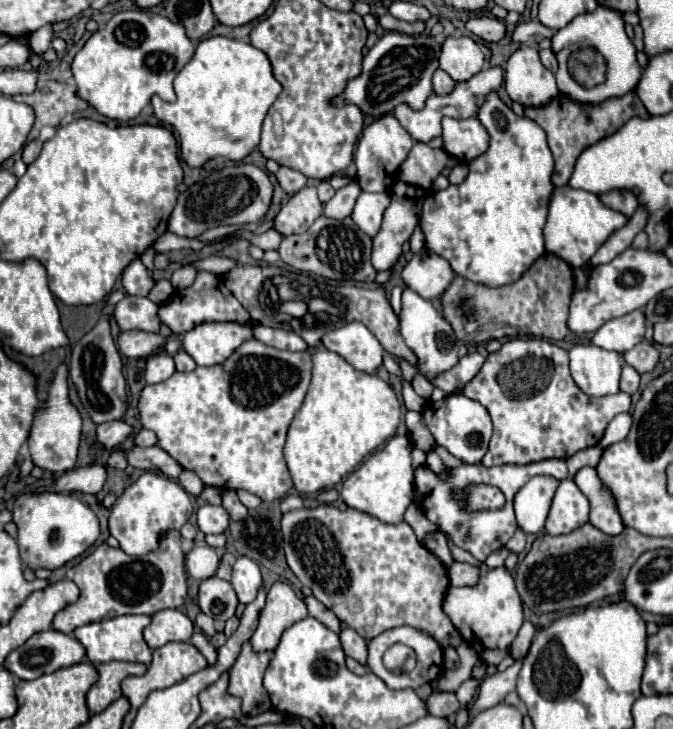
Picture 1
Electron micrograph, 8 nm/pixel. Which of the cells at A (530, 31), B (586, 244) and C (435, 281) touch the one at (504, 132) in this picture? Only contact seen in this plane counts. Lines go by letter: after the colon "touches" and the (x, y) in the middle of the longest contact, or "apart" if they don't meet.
A: apart
B: touches (545, 221)
C: touches (444, 259)

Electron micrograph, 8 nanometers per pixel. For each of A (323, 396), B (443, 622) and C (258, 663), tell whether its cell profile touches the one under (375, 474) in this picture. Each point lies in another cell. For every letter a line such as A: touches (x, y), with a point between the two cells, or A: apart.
A: touches (367, 456)
B: touches (373, 515)
C: apart

